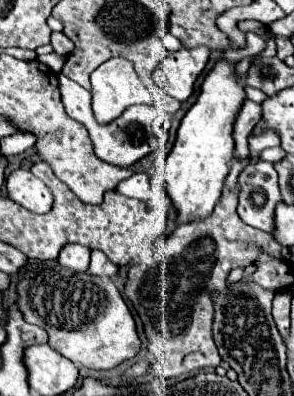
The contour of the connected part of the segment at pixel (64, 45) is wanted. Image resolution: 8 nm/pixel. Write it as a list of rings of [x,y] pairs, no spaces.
[[[52,31],[50,45],[52,45],[52,49],[54,49],[56,53],[60,53],[60,55],[64,55],[64,57],[70,55],[72,49],[74,49],[74,43],[72,43],[62,31]]]

